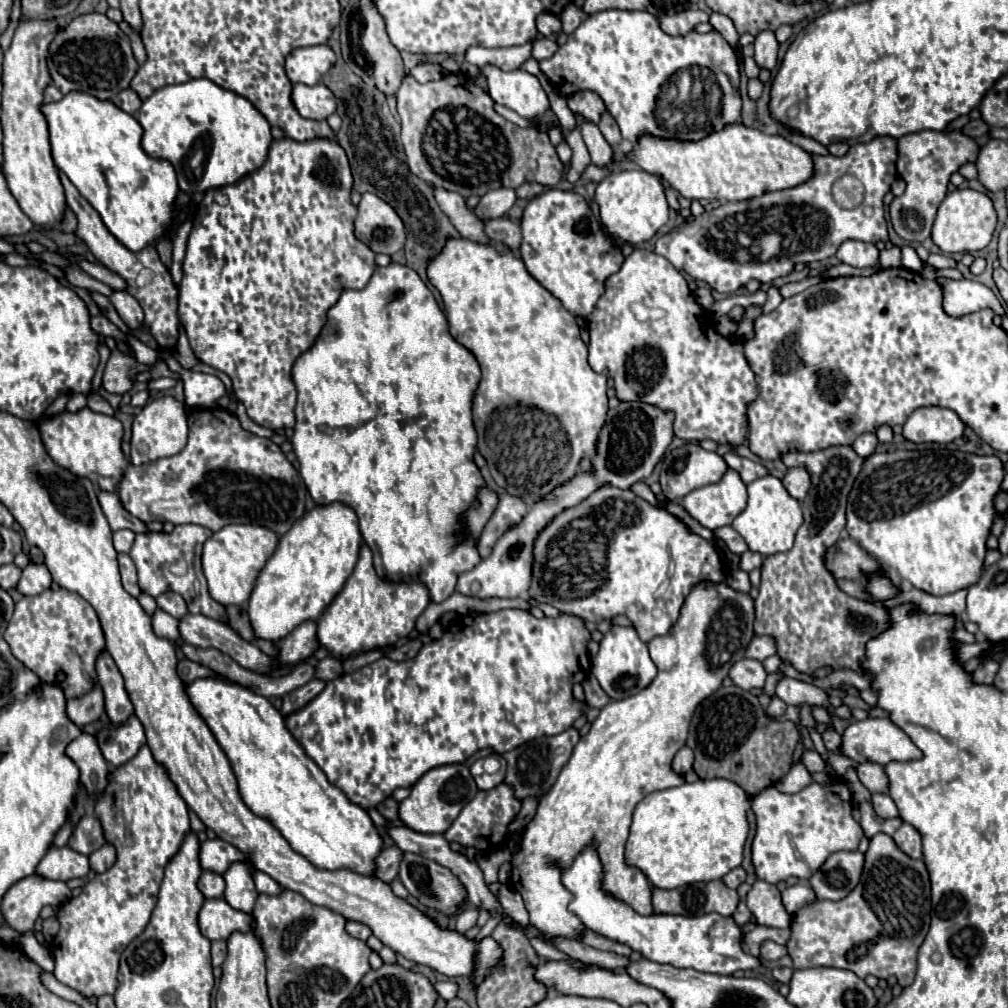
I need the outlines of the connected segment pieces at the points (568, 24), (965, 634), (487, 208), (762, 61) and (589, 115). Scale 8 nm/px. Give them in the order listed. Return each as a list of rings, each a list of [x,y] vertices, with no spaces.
[[[568,5],[562,13],[560,13],[560,21],[562,21],[562,31],[566,33],[566,35],[570,35],[584,19],[586,19],[588,15],[582,11],[582,9],[578,9],[576,5]]]
[[[957,617],[956,624],[952,633],[952,638],[962,643],[976,642],[975,636],[965,629],[963,621],[960,617]]]
[[[500,187],[500,189],[494,189],[494,191],[488,191],[486,195],[480,197],[474,213],[476,217],[480,217],[482,221],[488,221],[492,217],[504,217],[508,213],[508,209],[514,205],[516,201],[516,193],[514,189],[506,189],[506,187]]]
[[[764,31],[756,35],[754,41],[754,61],[760,69],[774,69],[776,67],[776,55],[778,55],[778,43],[772,31]]]
[[[592,91],[574,93],[572,97],[568,97],[568,107],[576,113],[582,113],[586,117],[586,121],[594,121],[594,123],[600,121],[602,111],[606,109],[602,97],[598,93],[592,93]]]

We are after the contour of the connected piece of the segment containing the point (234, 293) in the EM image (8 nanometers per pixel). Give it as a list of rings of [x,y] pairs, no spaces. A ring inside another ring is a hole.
[[[290,137],[272,139],[272,145],[268,147],[268,157],[266,157],[266,161],[264,161],[264,165],[262,165],[260,169],[256,169],[256,171],[244,175],[240,181],[236,181],[236,183],[232,183],[232,185],[226,185],[226,187],[222,187],[222,189],[216,189],[216,191],[214,191],[214,189],[206,191],[202,203],[200,203],[200,205],[196,207],[196,211],[194,211],[192,231],[190,231],[190,237],[188,237],[188,251],[186,251],[184,267],[182,267],[182,269],[184,269],[184,277],[182,277],[182,281],[180,281],[180,305],[178,305],[178,317],[180,317],[180,323],[182,323],[182,327],[184,327],[186,335],[188,335],[188,341],[190,341],[190,345],[192,345],[192,351],[196,353],[196,357],[198,357],[200,361],[212,365],[216,371],[226,373],[226,375],[232,379],[234,393],[236,393],[236,397],[244,403],[244,407],[246,407],[246,411],[248,411],[248,417],[250,417],[254,423],[258,423],[258,425],[262,425],[262,427],[268,427],[268,429],[274,429],[274,431],[278,431],[278,429],[292,429],[292,427],[294,427],[294,407],[296,407],[296,387],[294,387],[294,383],[292,383],[292,373],[290,373],[290,371],[292,371],[292,365],[294,365],[296,357],[300,357],[300,353],[304,353],[306,349],[310,349],[310,345],[318,339],[318,335],[320,335],[320,331],[322,331],[322,327],[324,327],[324,323],[326,323],[326,311],[338,301],[340,291],[342,291],[342,289],[362,289],[362,287],[366,287],[366,283],[370,281],[370,277],[372,277],[372,273],[374,273],[374,269],[376,269],[372,249],[368,249],[368,247],[366,247],[362,241],[358,241],[356,235],[354,235],[356,207],[354,207],[352,201],[350,201],[350,193],[352,193],[352,173],[350,173],[348,157],[346,157],[346,153],[344,153],[344,149],[340,147],[338,141],[328,141],[326,137],[316,137],[316,139],[312,139],[312,141],[292,141]],[[216,191],[222,191],[222,193],[228,195],[228,205],[218,205],[218,203],[214,203]]]

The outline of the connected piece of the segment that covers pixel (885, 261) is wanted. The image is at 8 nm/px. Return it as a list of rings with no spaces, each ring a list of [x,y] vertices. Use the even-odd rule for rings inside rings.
[[[898,247],[884,249],[880,253],[880,265],[882,267],[898,267],[900,265],[900,259],[902,259],[902,255],[900,255],[900,249]]]

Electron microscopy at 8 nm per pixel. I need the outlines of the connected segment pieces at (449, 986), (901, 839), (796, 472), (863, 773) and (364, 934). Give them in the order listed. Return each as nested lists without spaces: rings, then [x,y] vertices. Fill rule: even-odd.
[[[436,981],[436,983],[434,983],[434,989],[436,989],[436,993],[438,993],[442,999],[446,999],[446,1001],[450,1001],[450,999],[456,997],[456,983]]]
[[[904,823],[904,825],[892,835],[892,839],[896,841],[896,845],[898,845],[908,857],[912,857],[912,859],[922,859],[922,837],[920,837],[920,833],[918,833],[912,825]]]
[[[794,467],[794,469],[788,469],[788,473],[782,477],[782,483],[786,487],[786,491],[802,501],[810,489],[810,477],[808,477],[808,471],[802,469],[802,467]]]
[[[862,763],[856,767],[856,771],[864,787],[870,789],[870,793],[888,793],[888,775],[882,765]]]
[[[348,921],[348,923],[346,923],[346,931],[348,931],[352,937],[362,939],[362,941],[366,941],[366,939],[372,935],[370,927],[366,927],[364,923],[358,923],[358,921]]]

